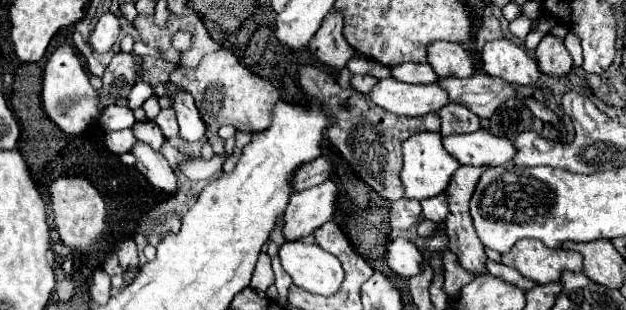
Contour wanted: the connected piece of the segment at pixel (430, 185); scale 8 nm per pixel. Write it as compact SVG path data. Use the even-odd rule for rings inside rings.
M428 131L416 133L410 139L406 139L402 147L404 147L404 169L400 177L404 181L404 197L422 201L426 197L444 193L460 163L444 149L440 133L428 133Z

